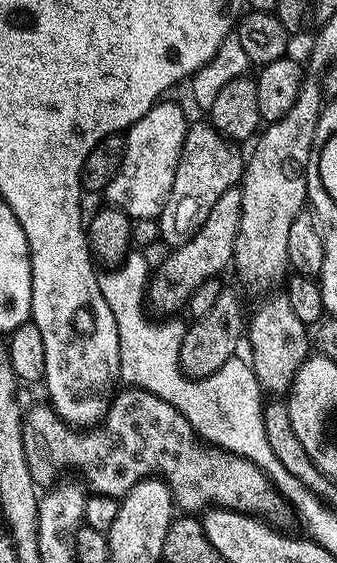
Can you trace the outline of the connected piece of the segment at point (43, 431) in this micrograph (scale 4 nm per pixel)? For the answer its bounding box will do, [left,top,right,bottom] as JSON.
[24,386,288,522]

